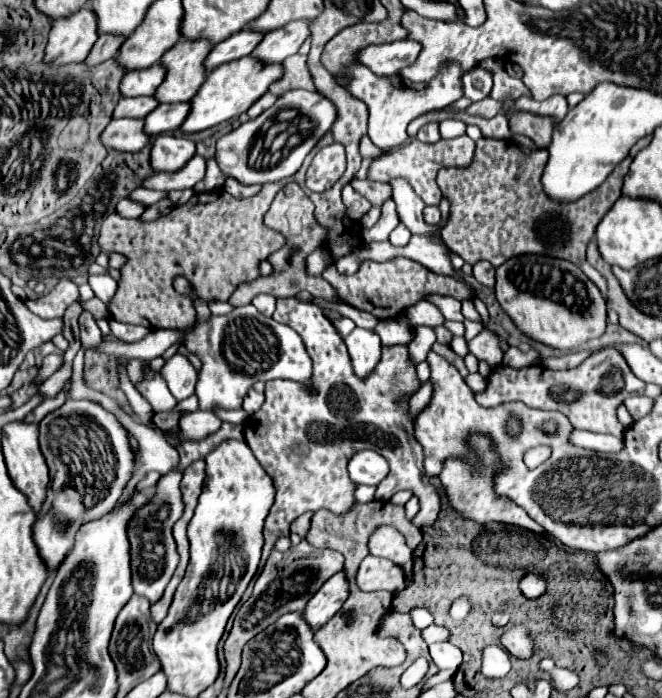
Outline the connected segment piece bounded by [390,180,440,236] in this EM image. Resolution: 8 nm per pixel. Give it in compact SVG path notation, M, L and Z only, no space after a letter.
M392 180L390 182L394 188L392 200L396 202L396 212L400 216L400 222L412 232L412 234L420 234L420 236L436 236L440 232L440 226L432 228L428 226L428 222L424 222L422 210L424 210L424 202L414 194L414 190L408 186L406 180Z

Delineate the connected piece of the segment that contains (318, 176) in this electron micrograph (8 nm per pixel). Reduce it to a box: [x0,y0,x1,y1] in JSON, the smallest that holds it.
[306,142,346,192]

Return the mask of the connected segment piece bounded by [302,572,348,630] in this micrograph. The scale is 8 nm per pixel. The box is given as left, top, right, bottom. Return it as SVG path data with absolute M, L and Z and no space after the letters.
M338 572L332 578L328 578L322 584L322 588L308 600L308 606L302 612L304 620L308 622L308 626L312 626L312 630L318 630L340 610L346 598L348 598L348 582L344 572Z

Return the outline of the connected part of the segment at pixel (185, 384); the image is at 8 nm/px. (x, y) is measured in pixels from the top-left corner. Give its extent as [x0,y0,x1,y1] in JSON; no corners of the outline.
[160,354,198,400]

